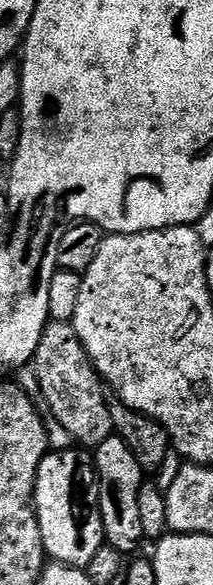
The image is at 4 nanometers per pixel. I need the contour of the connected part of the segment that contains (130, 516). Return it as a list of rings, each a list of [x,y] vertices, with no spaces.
[[[112,435],[105,439],[105,443],[94,446],[93,456],[95,470],[99,476],[99,510],[106,544],[124,555],[130,555],[145,541],[141,531],[141,510],[137,504],[141,500],[145,470],[137,463],[137,455],[129,451],[129,447],[118,435]]]

